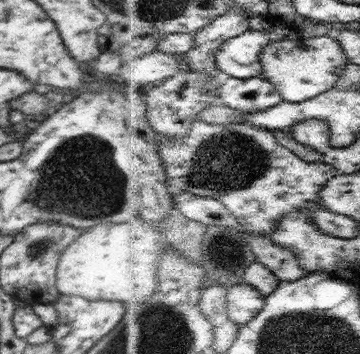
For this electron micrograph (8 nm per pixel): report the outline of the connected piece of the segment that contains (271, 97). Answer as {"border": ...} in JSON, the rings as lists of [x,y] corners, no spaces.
{"border":[[[225,76],[221,103],[248,112],[260,112],[278,106],[285,96],[276,84],[266,76],[249,79]]]}

